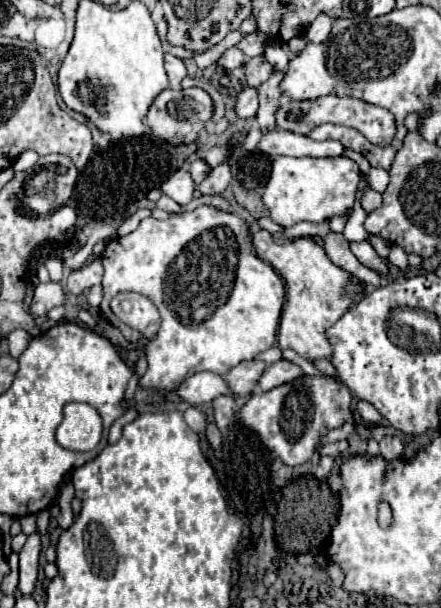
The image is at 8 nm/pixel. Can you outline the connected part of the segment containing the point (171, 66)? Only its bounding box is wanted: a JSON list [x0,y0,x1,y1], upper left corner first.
[164,54,186,88]

